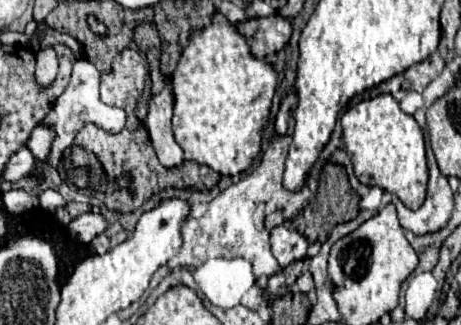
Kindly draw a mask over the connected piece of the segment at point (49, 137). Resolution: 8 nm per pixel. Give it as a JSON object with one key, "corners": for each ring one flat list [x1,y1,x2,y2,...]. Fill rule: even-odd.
{"corners":[[39,122,31,134,29,134,29,140,27,140,27,148,31,150,31,154,35,156,35,164,47,160,49,156,49,150,51,150,51,142,55,138,55,130,49,126,49,124,43,124]]}

